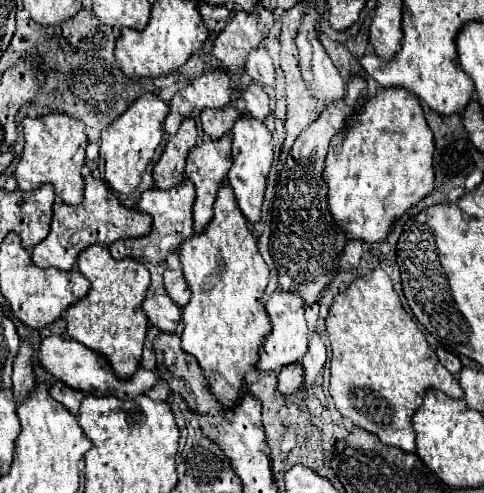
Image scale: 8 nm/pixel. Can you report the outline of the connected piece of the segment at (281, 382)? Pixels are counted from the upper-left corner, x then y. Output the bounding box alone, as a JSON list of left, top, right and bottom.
[278,364,304,396]

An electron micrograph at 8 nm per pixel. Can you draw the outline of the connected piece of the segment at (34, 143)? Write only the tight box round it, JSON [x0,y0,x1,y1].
[14,112,88,204]

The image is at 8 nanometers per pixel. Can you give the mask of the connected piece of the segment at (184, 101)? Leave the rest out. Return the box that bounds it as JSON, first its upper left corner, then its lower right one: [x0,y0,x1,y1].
[164,68,230,134]

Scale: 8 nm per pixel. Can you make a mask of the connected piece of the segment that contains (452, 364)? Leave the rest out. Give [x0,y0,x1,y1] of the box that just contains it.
[436,348,462,376]

